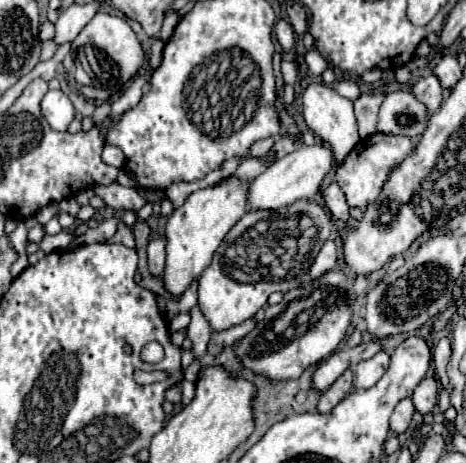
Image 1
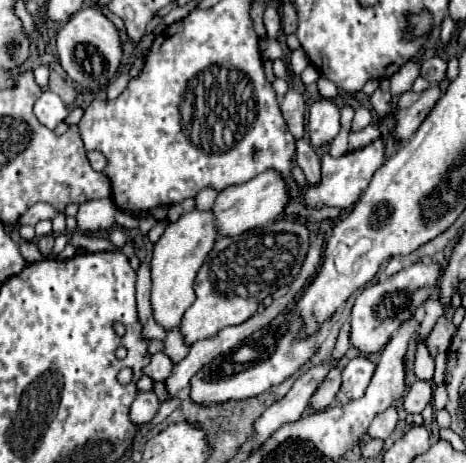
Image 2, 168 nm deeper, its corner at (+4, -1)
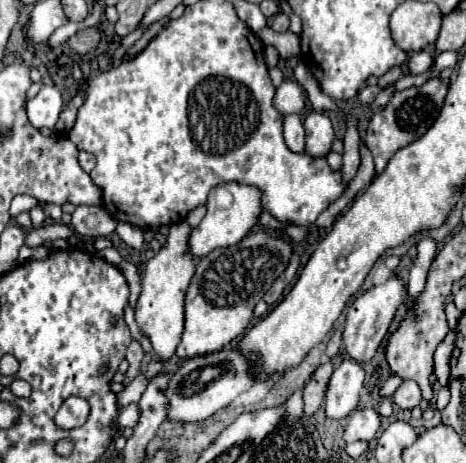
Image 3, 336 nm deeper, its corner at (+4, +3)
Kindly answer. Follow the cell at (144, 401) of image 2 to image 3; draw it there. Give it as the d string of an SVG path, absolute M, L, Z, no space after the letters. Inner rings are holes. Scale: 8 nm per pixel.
M135 403L127 405L119 415L119 427L135 427L135 421L139 419L139 407Z

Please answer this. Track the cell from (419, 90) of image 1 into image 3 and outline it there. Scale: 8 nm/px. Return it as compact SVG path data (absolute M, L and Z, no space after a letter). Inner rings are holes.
M429 79L427 83L423 83L421 87L409 87L405 91L395 93L389 103L385 105L385 109L377 115L373 115L373 119L369 121L367 133L365 133L365 143L373 153L375 159L375 175L381 175L381 171L385 169L385 165L389 163L389 159L401 149L407 147L409 143L413 143L415 139L423 137L425 131L435 123L435 119L439 117L439 111L443 107L445 101L445 83L439 79Z

